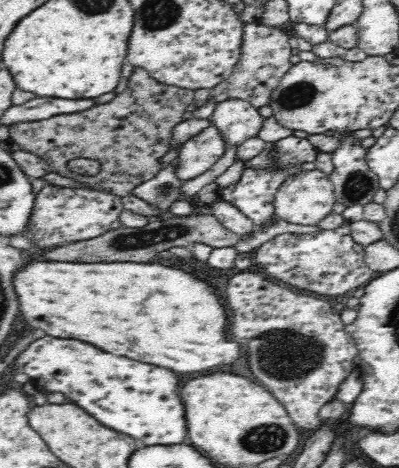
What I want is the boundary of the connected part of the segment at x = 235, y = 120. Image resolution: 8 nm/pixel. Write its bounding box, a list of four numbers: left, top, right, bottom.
[176,99,264,201]

